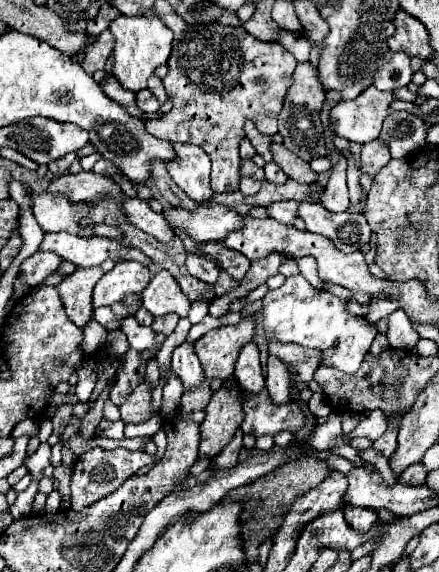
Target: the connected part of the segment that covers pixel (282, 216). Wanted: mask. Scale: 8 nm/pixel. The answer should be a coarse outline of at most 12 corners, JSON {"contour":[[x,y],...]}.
{"contour":[[274,202],[266,206],[270,218],[292,224],[298,202]]}

